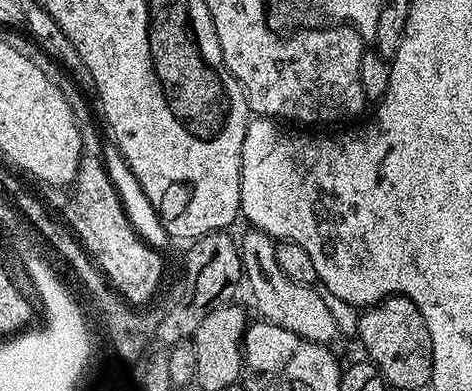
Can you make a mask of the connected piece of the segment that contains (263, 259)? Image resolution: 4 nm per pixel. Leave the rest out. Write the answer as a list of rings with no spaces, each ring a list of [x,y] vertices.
[[[256,229],[248,230],[240,238],[240,257],[243,261],[244,280],[255,299],[260,315],[270,325],[293,332],[311,342],[330,344],[339,333],[335,313],[328,303],[315,291],[314,286],[291,280],[279,267],[276,255],[276,241],[267,233]]]

